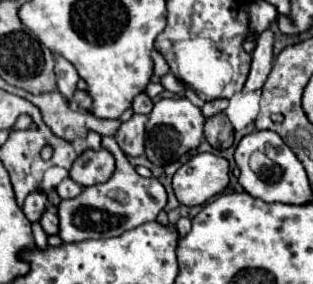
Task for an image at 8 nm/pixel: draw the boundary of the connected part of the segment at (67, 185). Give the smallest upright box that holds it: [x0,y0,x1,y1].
[57,178,83,198]

